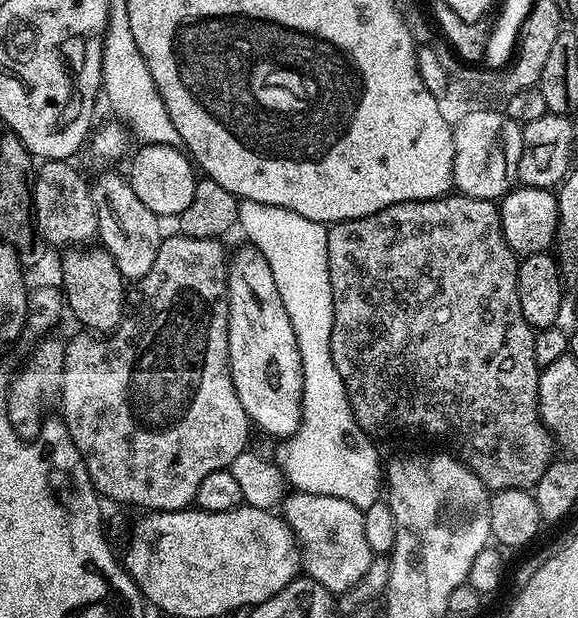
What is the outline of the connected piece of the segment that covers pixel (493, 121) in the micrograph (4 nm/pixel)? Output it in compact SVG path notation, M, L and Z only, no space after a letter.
M491 107L466 113L455 121L452 141L454 160L452 182L455 191L462 196L499 201L513 187L520 155L524 149L521 125L511 120L503 111Z

